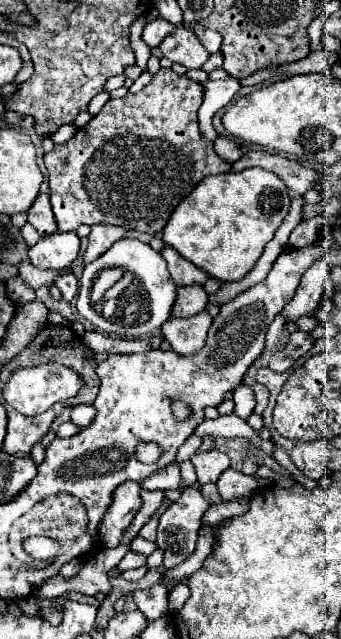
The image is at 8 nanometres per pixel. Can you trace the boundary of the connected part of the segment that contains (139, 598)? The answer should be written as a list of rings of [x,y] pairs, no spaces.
[[[158,582],[156,586],[152,586],[148,590],[134,590],[132,598],[134,598],[136,606],[144,612],[148,622],[158,620],[168,614],[168,592],[162,582]]]

